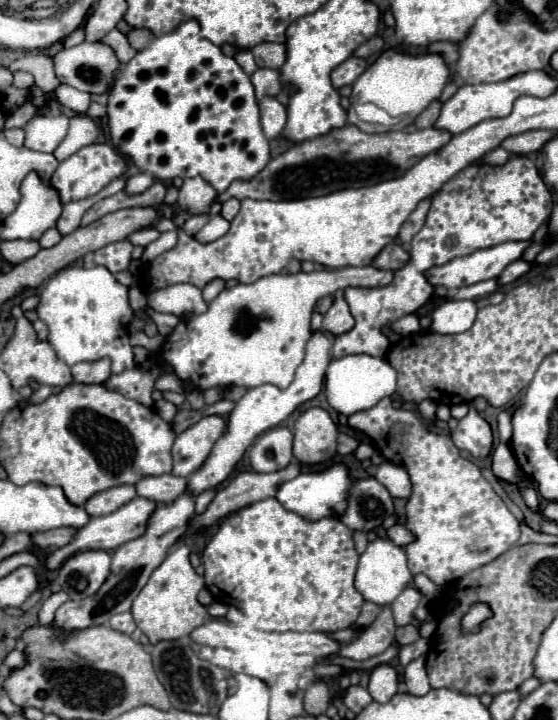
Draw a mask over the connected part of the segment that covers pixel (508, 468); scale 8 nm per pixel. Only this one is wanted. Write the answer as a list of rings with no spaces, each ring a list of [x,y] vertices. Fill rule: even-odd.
[[[499,444],[495,450],[493,450],[493,466],[491,466],[493,474],[501,480],[507,480],[507,482],[519,482],[517,478],[517,466],[515,466],[515,460],[511,456],[511,450],[505,446],[505,444]]]

